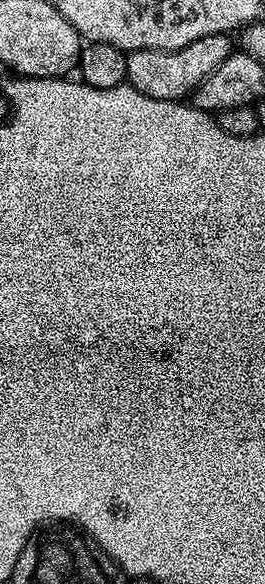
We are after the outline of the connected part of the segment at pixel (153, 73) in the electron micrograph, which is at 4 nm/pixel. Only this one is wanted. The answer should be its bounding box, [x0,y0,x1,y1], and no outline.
[126,34,235,101]

